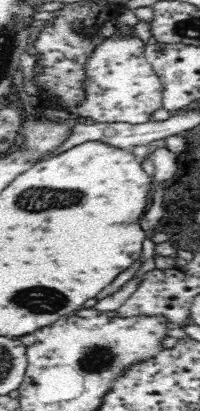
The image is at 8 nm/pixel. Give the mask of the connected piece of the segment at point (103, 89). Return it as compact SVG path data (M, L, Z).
M117 25L115 33L102 40L84 64L85 96L74 111L102 124L146 123L154 111L163 107L163 87L156 71L145 58L146 46L134 32L134 26Z

